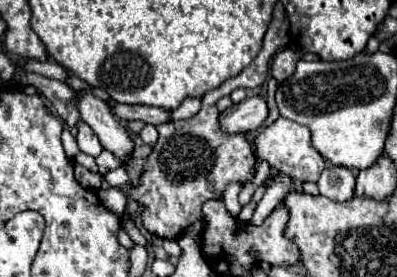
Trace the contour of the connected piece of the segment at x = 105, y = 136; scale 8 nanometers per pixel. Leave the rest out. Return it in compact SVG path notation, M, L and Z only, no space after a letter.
M85 92L79 96L79 112L81 120L87 122L93 128L93 132L99 136L101 146L105 150L113 152L121 162L131 160L135 144L127 128L113 116L113 112L103 100Z

